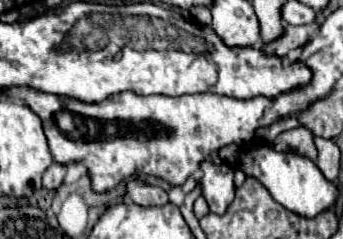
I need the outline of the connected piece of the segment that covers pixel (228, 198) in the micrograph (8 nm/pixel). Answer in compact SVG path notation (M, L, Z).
M205 159L201 161L201 171L203 177L199 179L199 185L209 209L217 215L225 215L227 207L235 197L235 185L233 185L235 167L225 161L213 163L211 159Z

